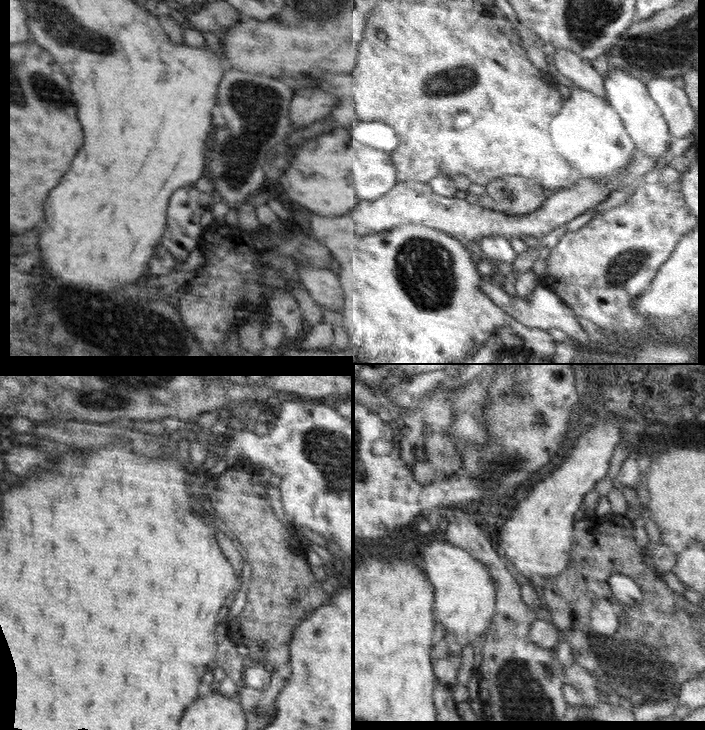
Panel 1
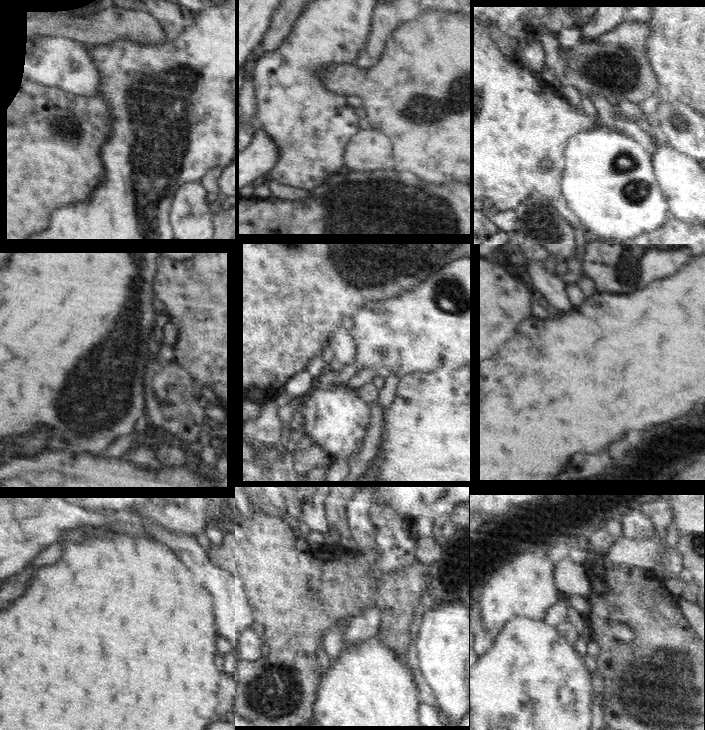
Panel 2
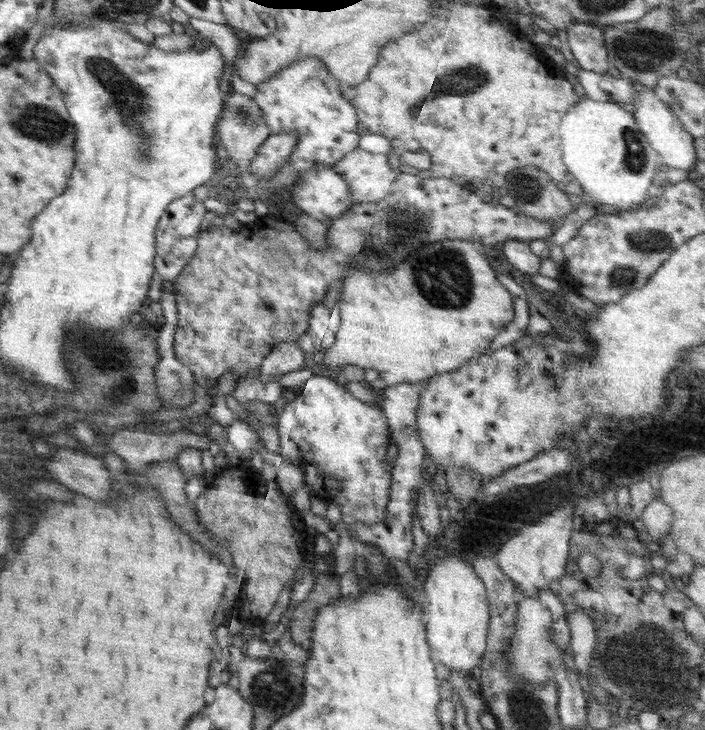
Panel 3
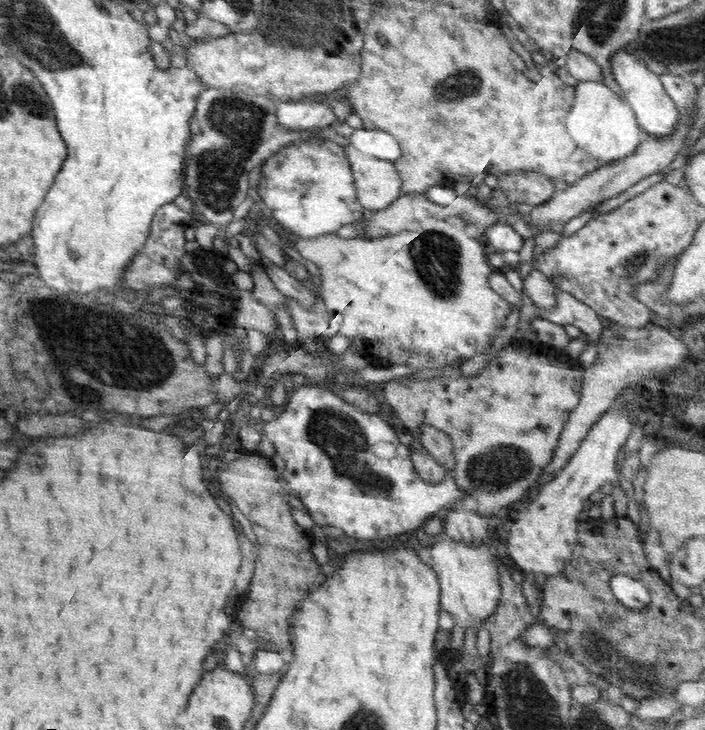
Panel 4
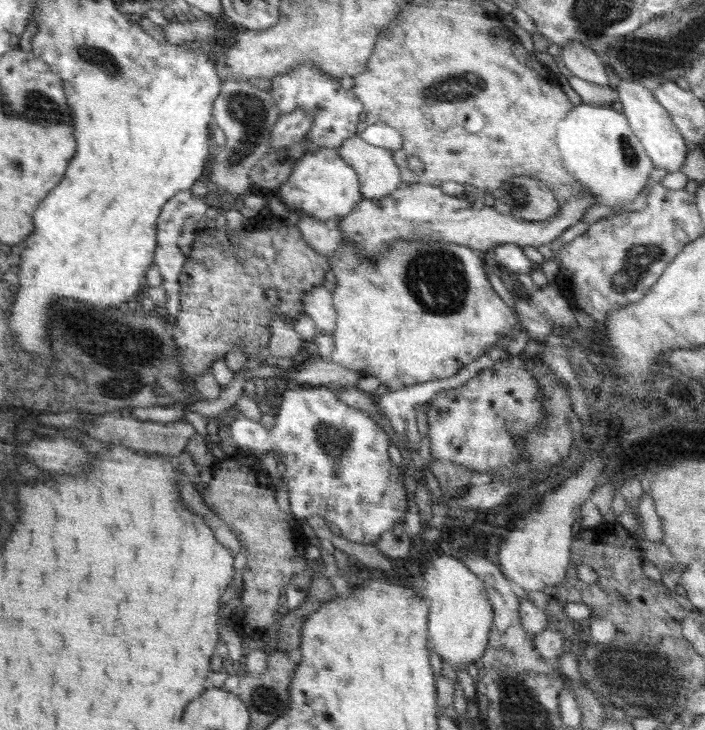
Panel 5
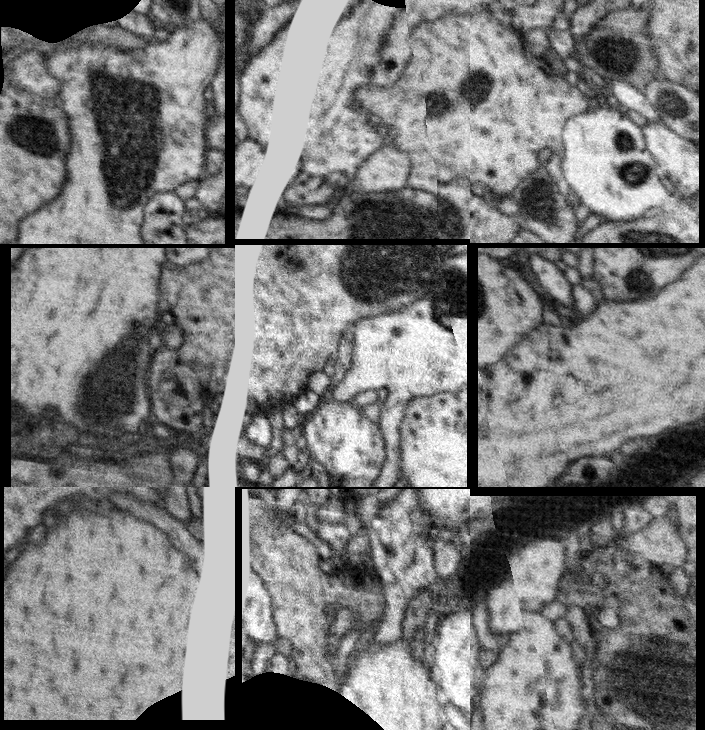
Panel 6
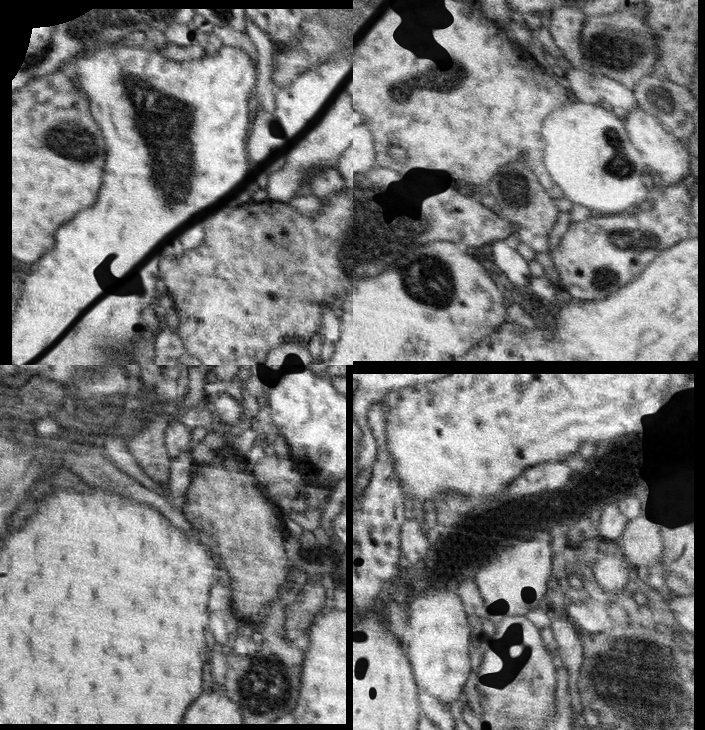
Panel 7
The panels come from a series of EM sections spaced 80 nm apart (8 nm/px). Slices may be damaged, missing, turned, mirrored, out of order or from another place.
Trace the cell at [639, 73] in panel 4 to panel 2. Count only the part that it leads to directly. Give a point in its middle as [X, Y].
[691, 195]

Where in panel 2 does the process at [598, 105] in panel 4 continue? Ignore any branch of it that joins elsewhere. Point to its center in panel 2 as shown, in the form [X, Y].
[609, 182]

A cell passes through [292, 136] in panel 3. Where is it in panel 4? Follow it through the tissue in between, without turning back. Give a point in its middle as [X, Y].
[314, 115]

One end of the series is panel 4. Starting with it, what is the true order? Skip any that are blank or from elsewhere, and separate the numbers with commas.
4, 1, 5, 3, 7, 6, 2

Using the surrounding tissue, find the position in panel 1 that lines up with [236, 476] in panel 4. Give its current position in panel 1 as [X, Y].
[228, 493]

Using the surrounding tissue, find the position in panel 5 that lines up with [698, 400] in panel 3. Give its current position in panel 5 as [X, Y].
[695, 409]

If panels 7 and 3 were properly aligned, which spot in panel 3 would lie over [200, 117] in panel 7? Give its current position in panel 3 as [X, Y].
[175, 106]

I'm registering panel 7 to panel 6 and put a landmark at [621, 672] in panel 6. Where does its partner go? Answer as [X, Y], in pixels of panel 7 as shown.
[608, 677]

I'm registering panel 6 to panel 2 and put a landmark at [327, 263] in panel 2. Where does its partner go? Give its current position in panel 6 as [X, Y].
[331, 282]

